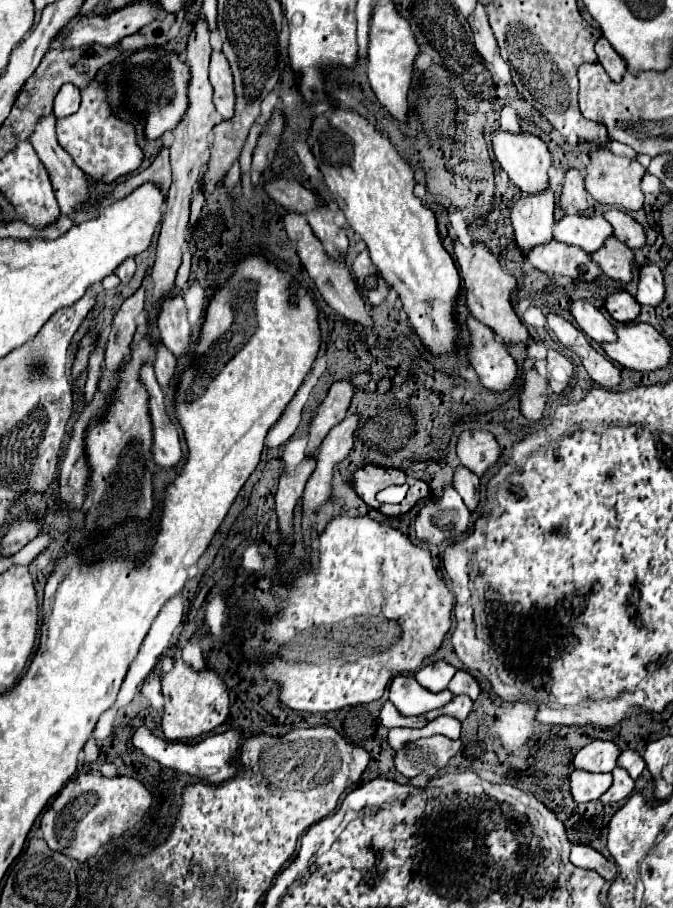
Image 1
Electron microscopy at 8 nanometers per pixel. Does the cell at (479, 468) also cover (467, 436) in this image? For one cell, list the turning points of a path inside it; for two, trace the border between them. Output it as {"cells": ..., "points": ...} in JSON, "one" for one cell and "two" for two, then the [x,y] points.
{"cells":"one","points":[[467,452]]}

